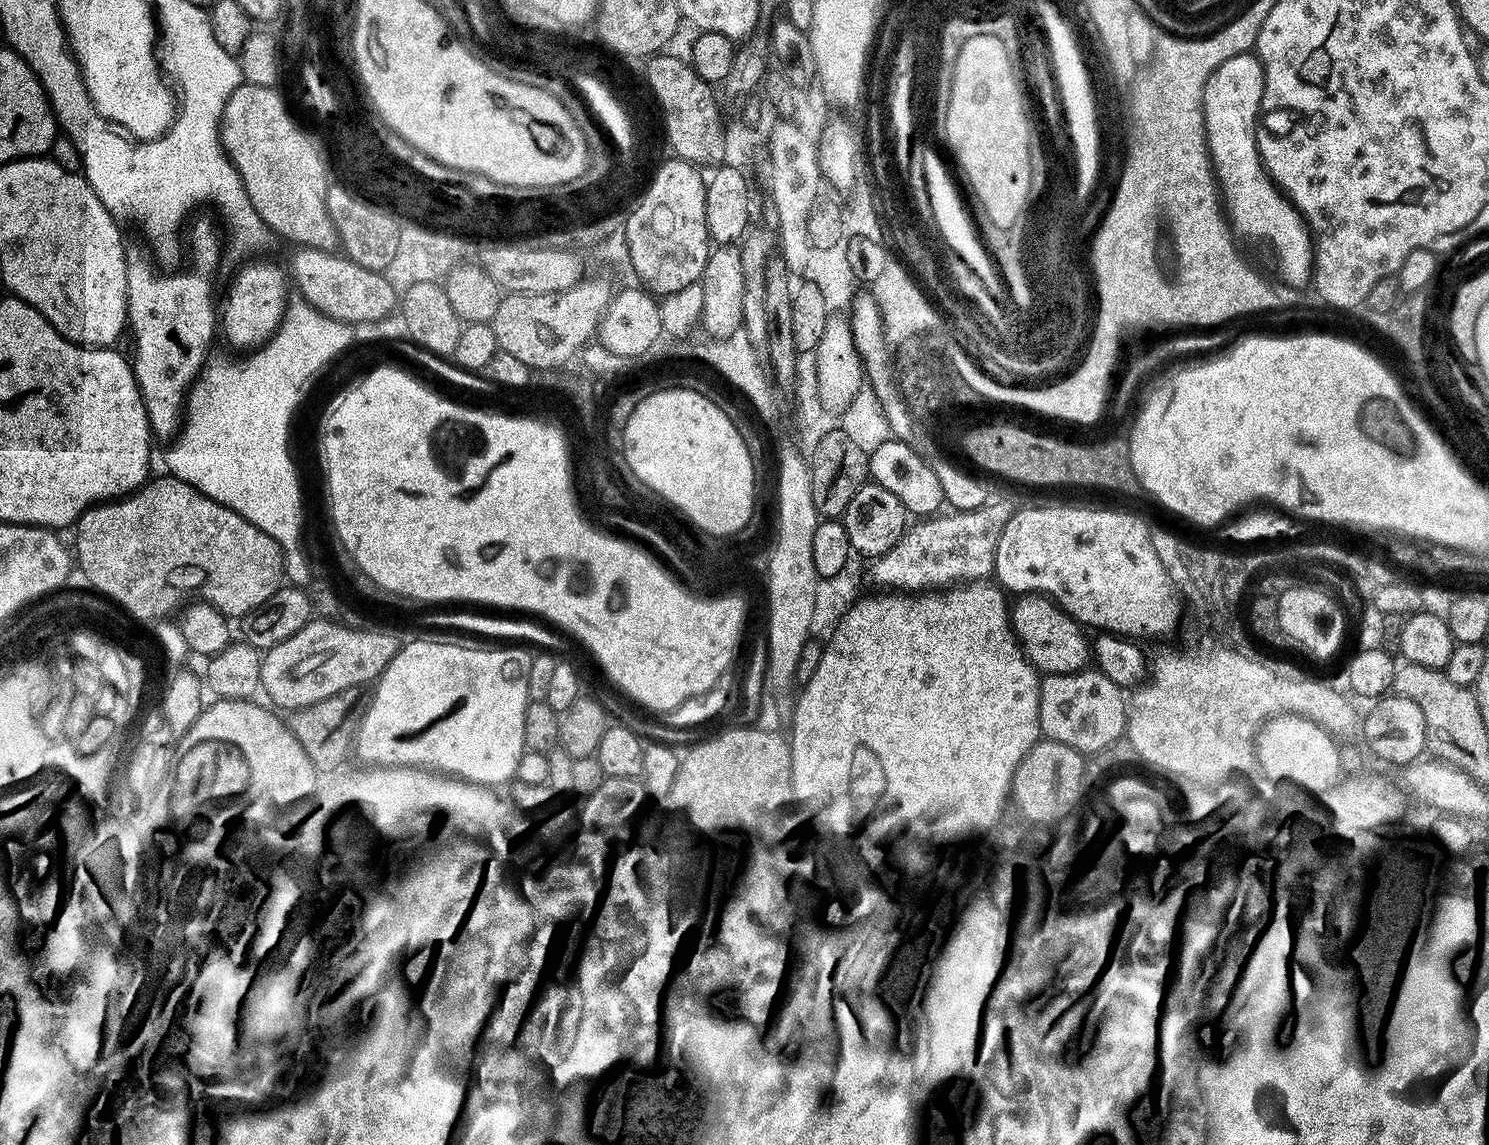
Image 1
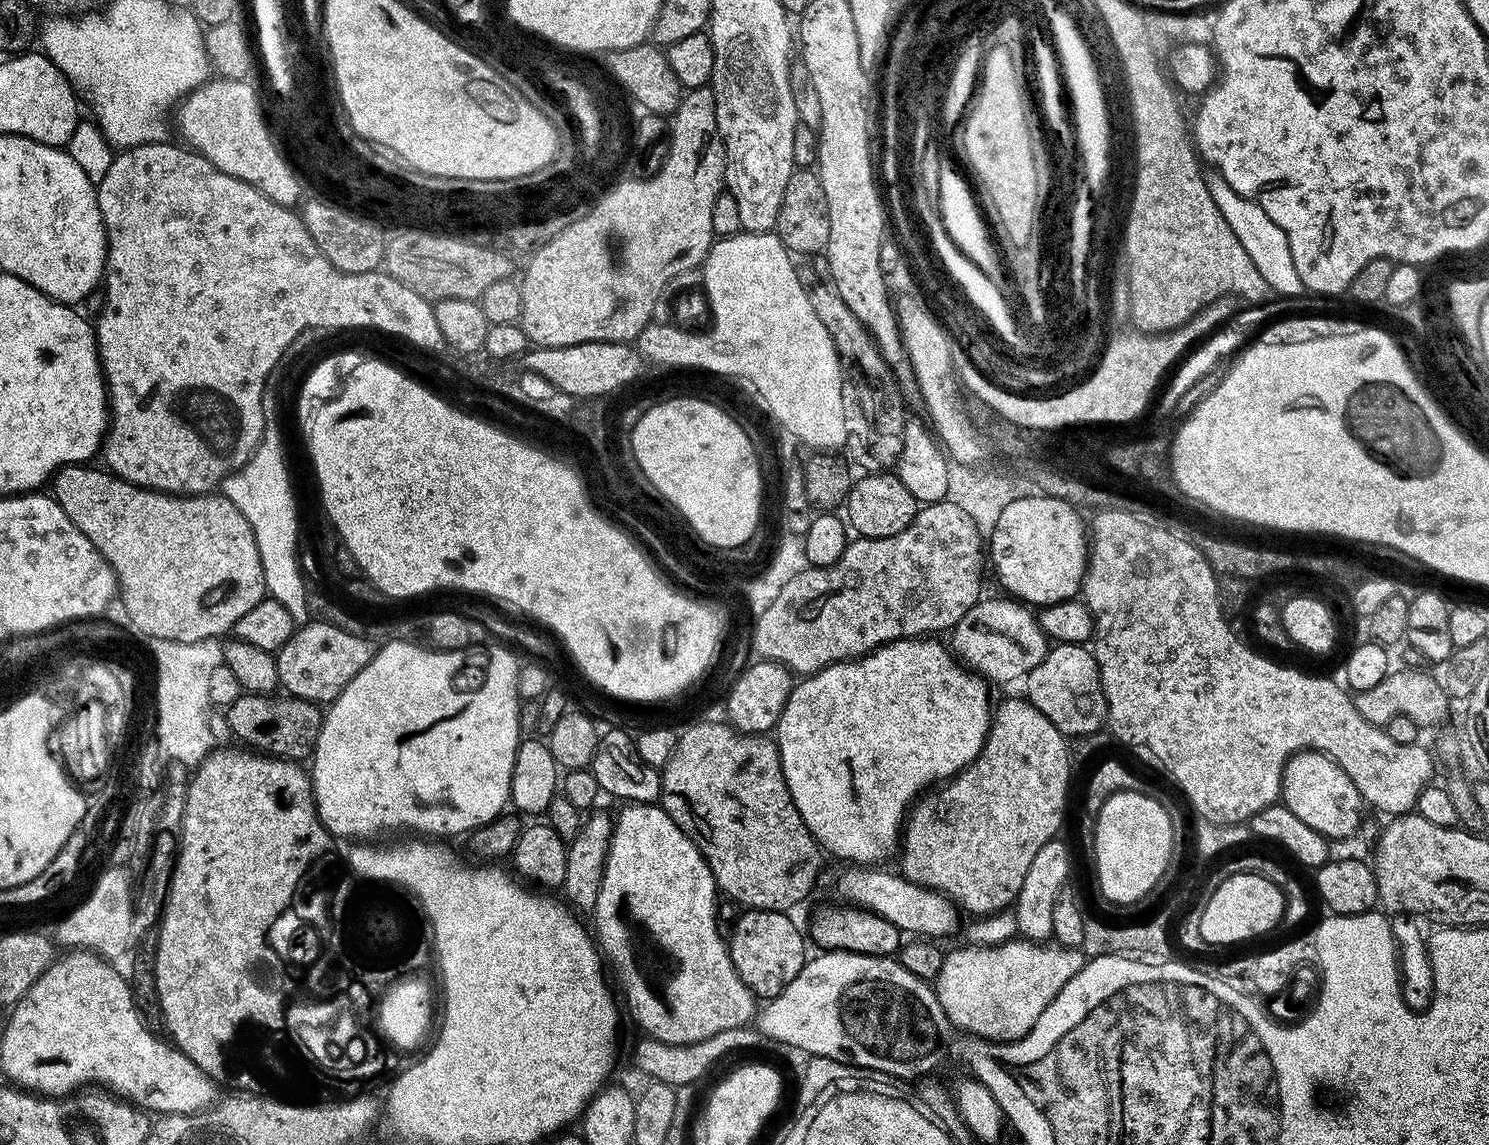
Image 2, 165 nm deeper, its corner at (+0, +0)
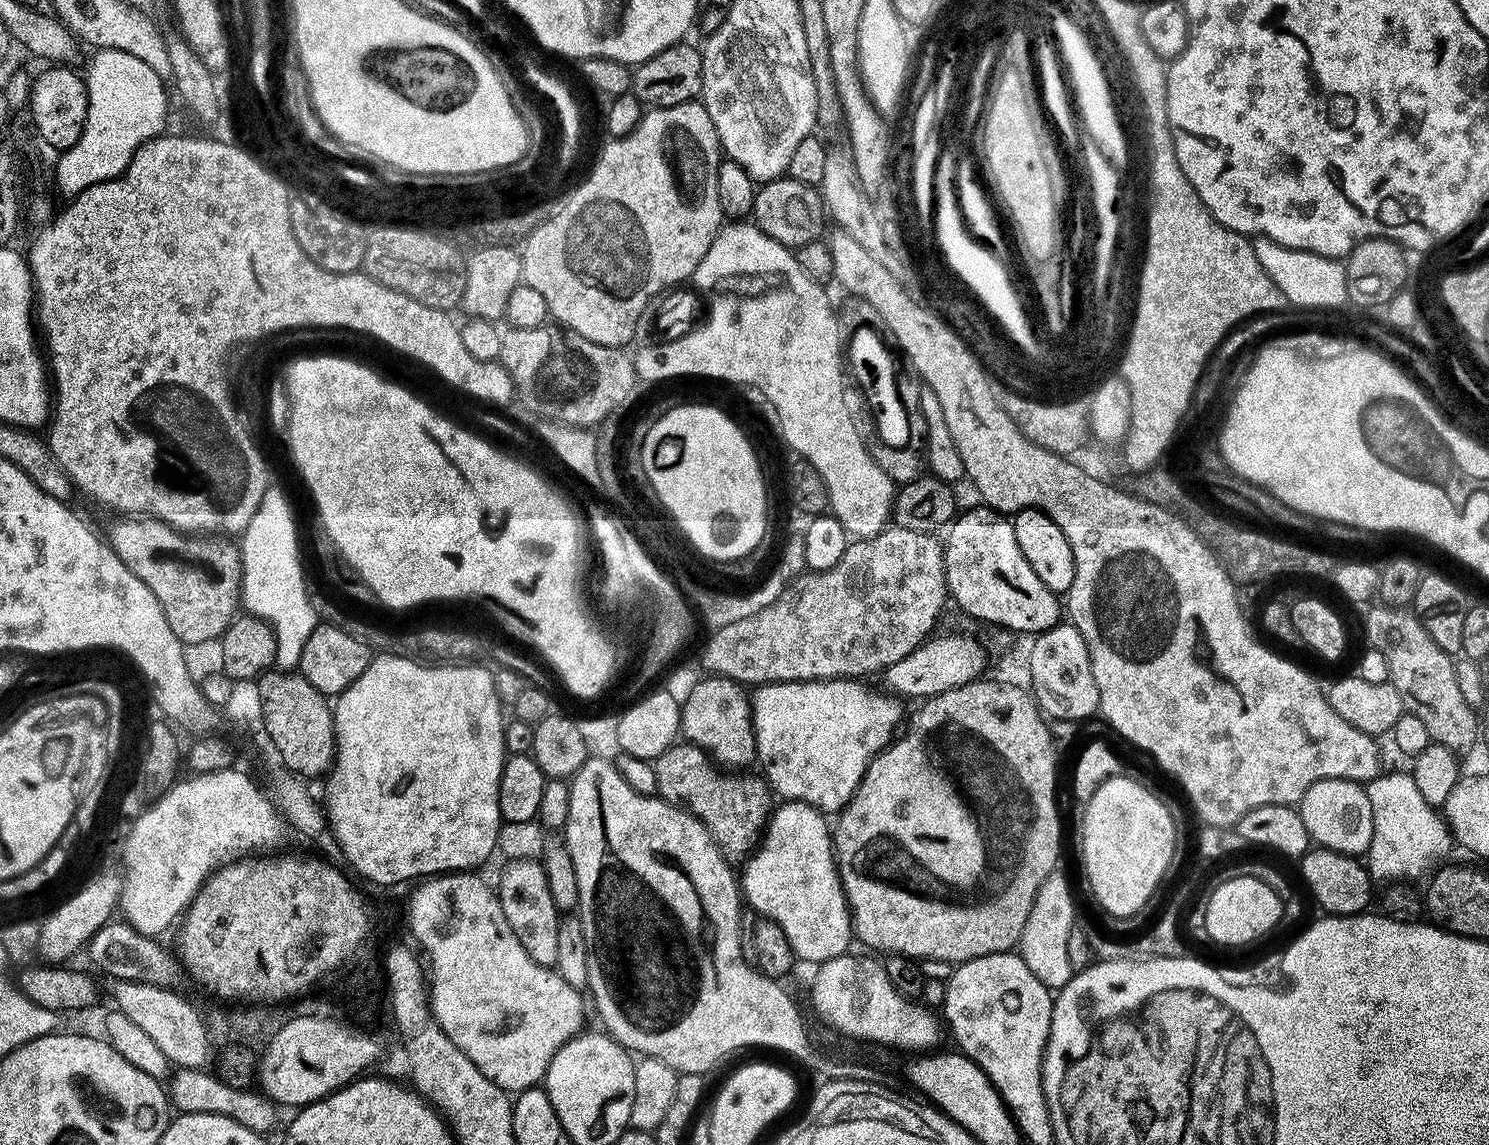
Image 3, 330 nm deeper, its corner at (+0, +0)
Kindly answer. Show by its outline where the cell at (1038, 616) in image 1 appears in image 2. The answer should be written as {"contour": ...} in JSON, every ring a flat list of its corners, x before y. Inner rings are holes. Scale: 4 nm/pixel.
{"contour":[[982,598,951,629,950,647,961,664,980,673,985,680,1008,684,1011,680,1023,681,1050,647,1047,634,1042,630,1037,613,1015,598,988,600]]}

